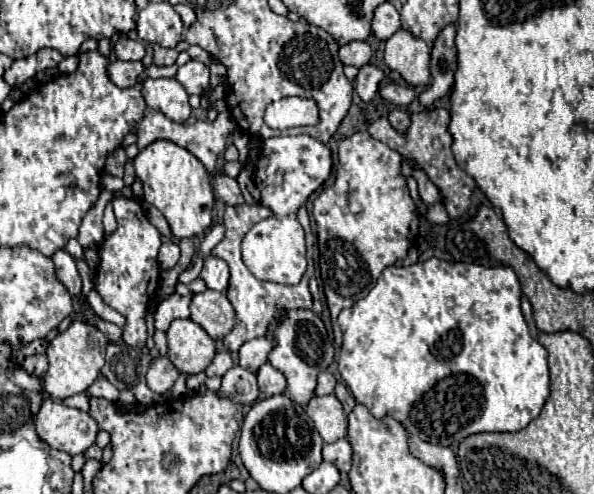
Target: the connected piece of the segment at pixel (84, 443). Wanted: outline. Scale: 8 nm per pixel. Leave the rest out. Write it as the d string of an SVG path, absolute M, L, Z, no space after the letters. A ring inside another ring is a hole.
M51 398L43 400L35 418L37 434L51 448L63 450L71 456L85 452L95 442L99 432L97 422L83 410L69 408Z

